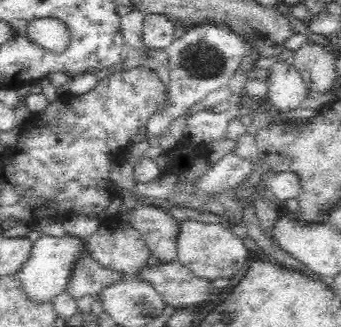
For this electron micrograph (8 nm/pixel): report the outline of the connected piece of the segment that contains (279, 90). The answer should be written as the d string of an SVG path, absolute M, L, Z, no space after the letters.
M291 61L273 66L273 73L266 81L268 103L272 109L284 114L300 108L300 101L308 89L302 83L301 75L292 67Z

